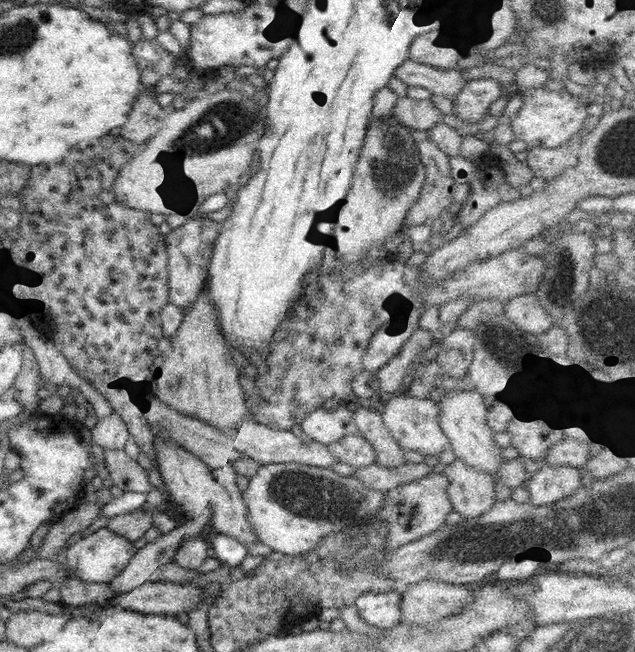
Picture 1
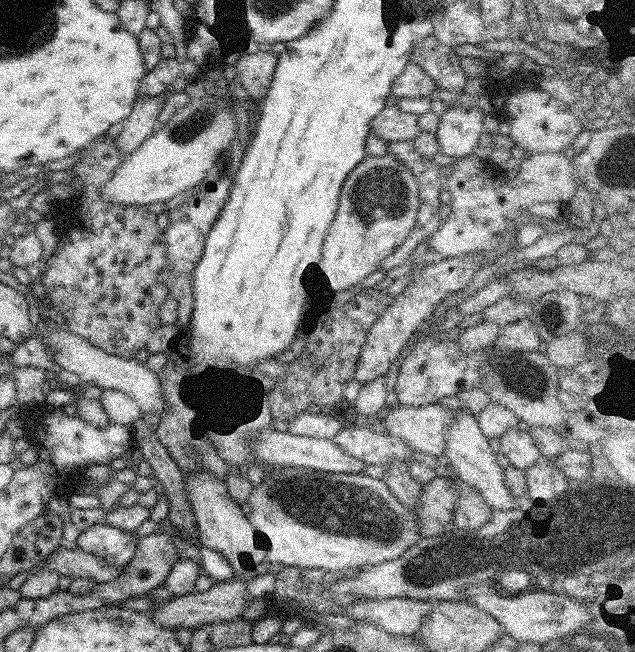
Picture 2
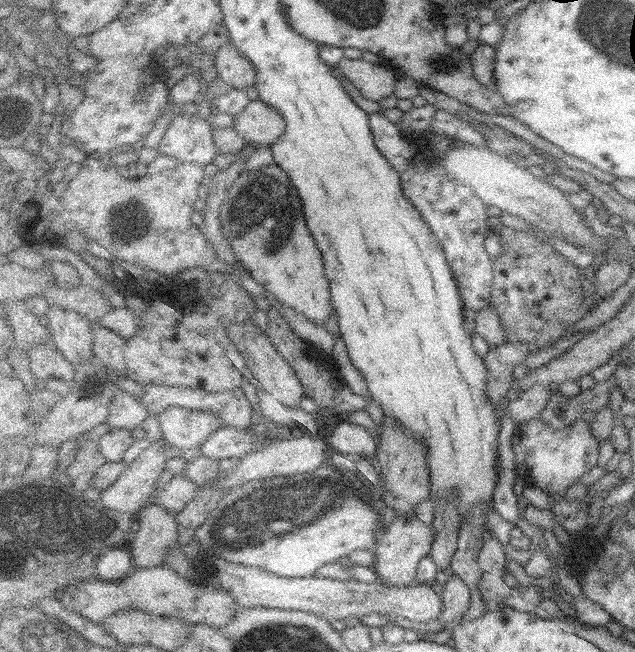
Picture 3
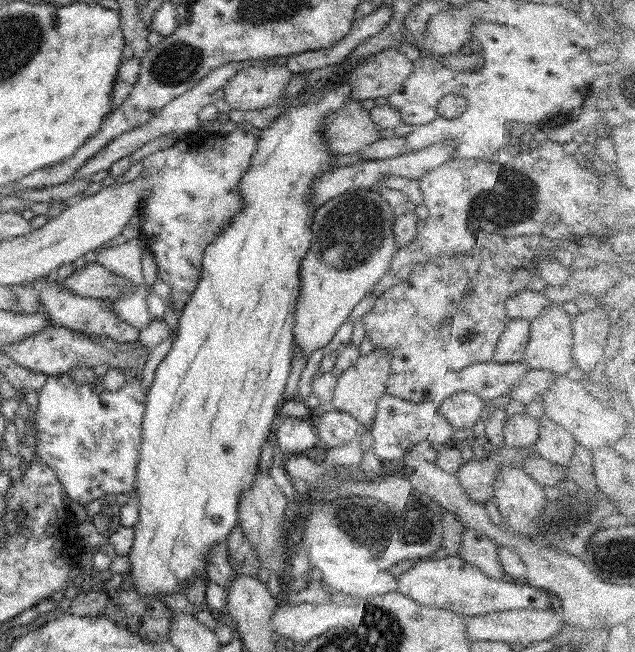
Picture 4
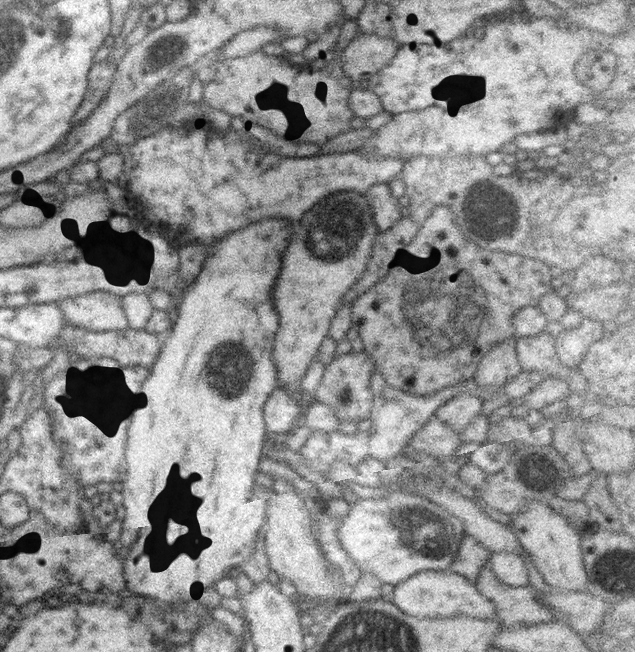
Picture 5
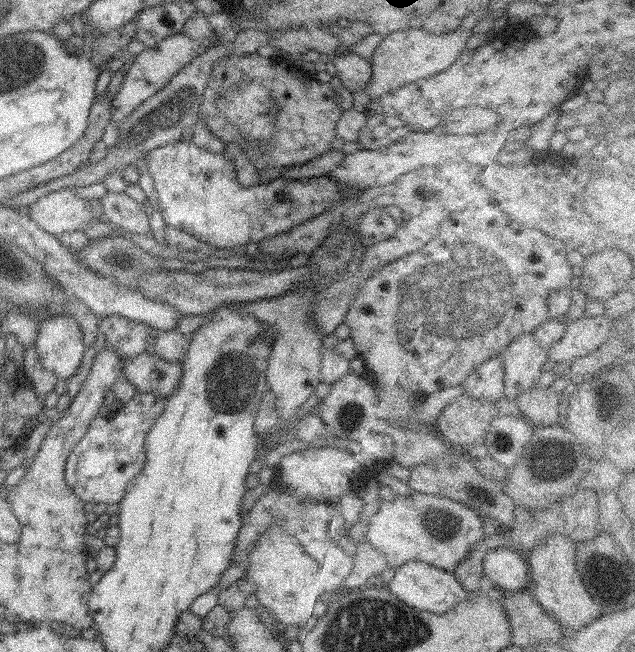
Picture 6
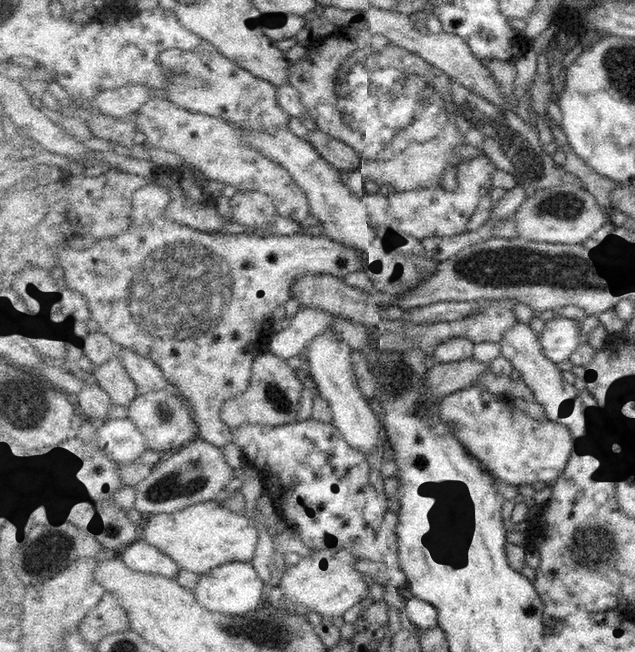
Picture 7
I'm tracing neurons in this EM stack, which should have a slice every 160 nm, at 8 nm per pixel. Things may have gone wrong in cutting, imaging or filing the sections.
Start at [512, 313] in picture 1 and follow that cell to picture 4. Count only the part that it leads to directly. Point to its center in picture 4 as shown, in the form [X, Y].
[512, 347]

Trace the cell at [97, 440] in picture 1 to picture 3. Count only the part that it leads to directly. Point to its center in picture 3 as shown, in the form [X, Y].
[530, 405]

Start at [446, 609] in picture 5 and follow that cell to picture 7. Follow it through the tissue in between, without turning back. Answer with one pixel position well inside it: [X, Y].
[233, 590]

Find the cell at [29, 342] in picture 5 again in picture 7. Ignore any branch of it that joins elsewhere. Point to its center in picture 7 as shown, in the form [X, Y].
[561, 337]

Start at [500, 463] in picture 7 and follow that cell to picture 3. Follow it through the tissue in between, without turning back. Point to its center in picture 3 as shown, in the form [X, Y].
[554, 461]

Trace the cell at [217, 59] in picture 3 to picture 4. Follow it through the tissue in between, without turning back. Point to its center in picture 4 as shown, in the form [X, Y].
[386, 73]

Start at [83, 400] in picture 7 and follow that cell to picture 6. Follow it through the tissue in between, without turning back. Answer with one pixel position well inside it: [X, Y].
[541, 406]

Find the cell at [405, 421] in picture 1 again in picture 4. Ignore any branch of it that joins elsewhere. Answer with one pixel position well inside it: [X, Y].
[463, 411]

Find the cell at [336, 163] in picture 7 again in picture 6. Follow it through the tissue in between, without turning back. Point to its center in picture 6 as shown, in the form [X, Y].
[326, 164]

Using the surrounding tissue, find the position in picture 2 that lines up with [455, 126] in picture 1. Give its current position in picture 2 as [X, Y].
[453, 141]

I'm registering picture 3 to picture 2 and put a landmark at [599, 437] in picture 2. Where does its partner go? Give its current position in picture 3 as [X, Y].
[31, 436]

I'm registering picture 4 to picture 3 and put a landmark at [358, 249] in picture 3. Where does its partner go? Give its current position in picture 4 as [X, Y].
[275, 260]

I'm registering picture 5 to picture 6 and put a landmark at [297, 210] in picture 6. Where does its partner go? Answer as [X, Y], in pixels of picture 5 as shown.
[294, 195]

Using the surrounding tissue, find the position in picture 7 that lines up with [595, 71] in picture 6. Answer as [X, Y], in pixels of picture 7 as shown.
[35, 79]

